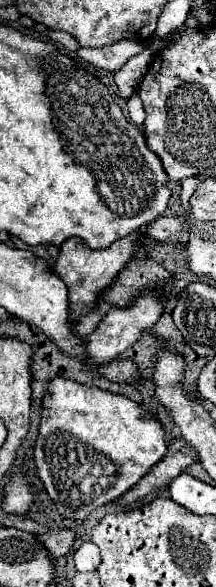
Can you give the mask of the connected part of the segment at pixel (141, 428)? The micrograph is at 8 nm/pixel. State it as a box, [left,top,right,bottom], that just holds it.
[33,376,165,522]

